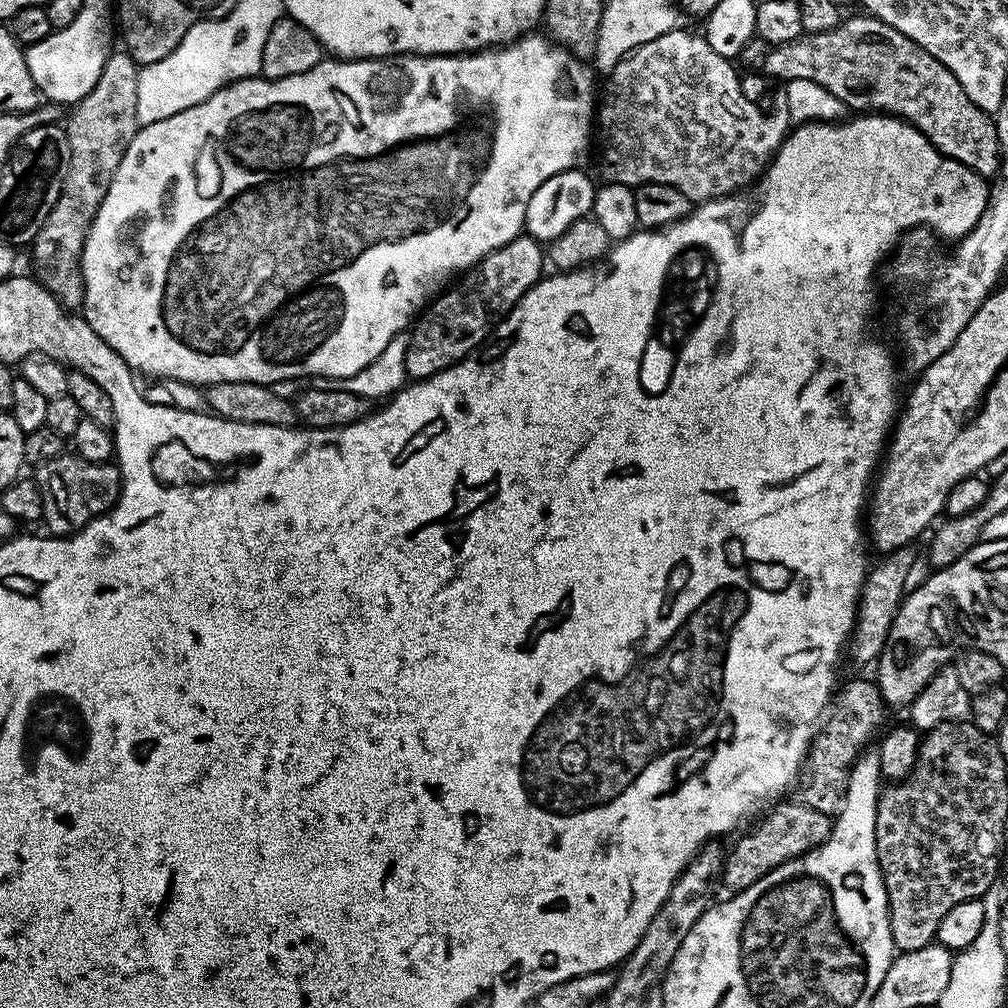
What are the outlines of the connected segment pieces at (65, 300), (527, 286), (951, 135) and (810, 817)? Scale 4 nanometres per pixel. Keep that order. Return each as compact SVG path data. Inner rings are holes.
M119 50L120 52L113 51L106 63L102 66L102 74L98 74L98 82L94 82L94 86L90 90L90 94L86 94L79 100L77 104L71 109L72 112L68 116L68 124L66 123L66 131L68 133L68 145L70 146L70 162L66 166L66 174L64 175L64 181L62 182L62 190L58 194L58 198L54 202L54 206L50 210L50 214L46 218L46 222L38 230L38 234L33 238L30 245L30 251L32 251L32 268L34 273L34 279L38 281L46 290L50 290L50 294L54 294L57 300L69 310L76 310L84 303L84 279L80 273L80 255L84 249L84 243L88 237L88 231L90 226L94 222L96 217L96 211L98 206L102 206L102 198L106 198L106 190L110 186L110 182L114 178L114 174L118 170L118 166L122 162L122 158L126 154L126 150L130 146L130 142L136 136L136 131L142 126L138 122L136 117L136 111L138 110L138 74L140 73L141 65L136 63L136 59L128 55L127 51Z
M521 234L463 273L457 288L441 291L411 325L406 350L409 377L413 381L425 380L473 355L489 339L494 325L542 279L544 264L546 268L541 241Z
M859 15L841 19L834 30L801 34L797 40L769 47L763 75L769 81L778 80L774 82L794 78L818 82L818 86L842 101L845 109L856 114L896 116L913 124L943 156L972 168L982 177L995 177L1001 167L995 119L966 98L962 82L934 54L926 54L922 46L876 16Z
M799 802L784 803L777 803L771 810L765 811L759 821L761 824L753 832L746 833L737 842L733 852L731 849L727 853L722 884L732 888L728 890L733 893L741 892L743 888L748 888L754 882L758 882L758 878L777 868L779 864L785 864L788 860L803 856L811 848L817 848L832 832L833 821L826 814Z

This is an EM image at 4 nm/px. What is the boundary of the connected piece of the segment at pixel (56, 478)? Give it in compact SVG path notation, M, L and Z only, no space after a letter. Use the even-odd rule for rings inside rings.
M61 454L39 465L35 472L34 479L42 494L42 524L53 536L71 536L85 528L94 518L107 514L120 496L120 469L112 462L99 464L75 454Z

